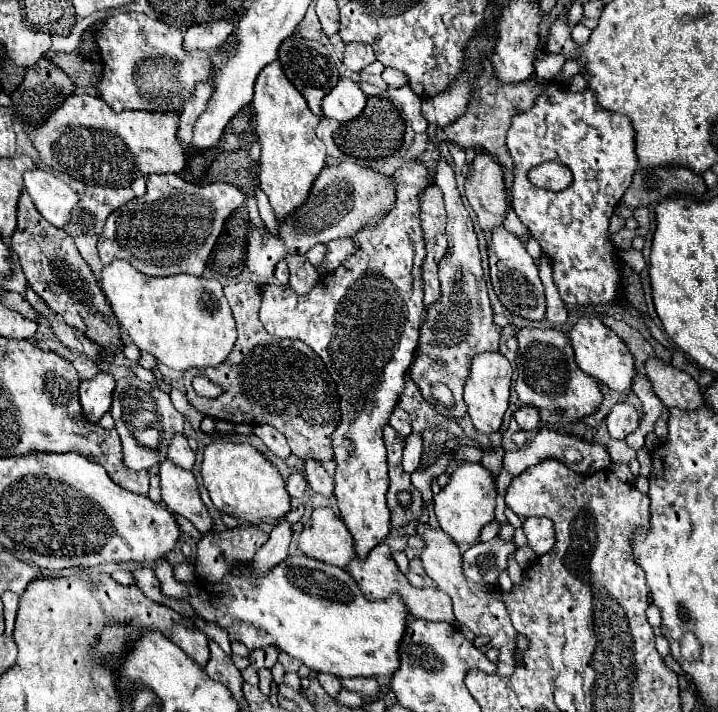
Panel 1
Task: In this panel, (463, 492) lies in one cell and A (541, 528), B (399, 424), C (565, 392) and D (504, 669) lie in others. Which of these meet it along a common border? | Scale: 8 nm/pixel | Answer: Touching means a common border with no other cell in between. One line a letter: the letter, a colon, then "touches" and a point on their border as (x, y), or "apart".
A: apart
B: apart
C: apart
D: touches (450, 537)

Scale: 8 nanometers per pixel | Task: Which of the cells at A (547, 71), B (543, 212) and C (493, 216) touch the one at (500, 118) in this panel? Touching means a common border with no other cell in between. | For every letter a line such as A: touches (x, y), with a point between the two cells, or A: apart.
A: touches (539, 78)
B: touches (510, 123)
C: touches (493, 157)

